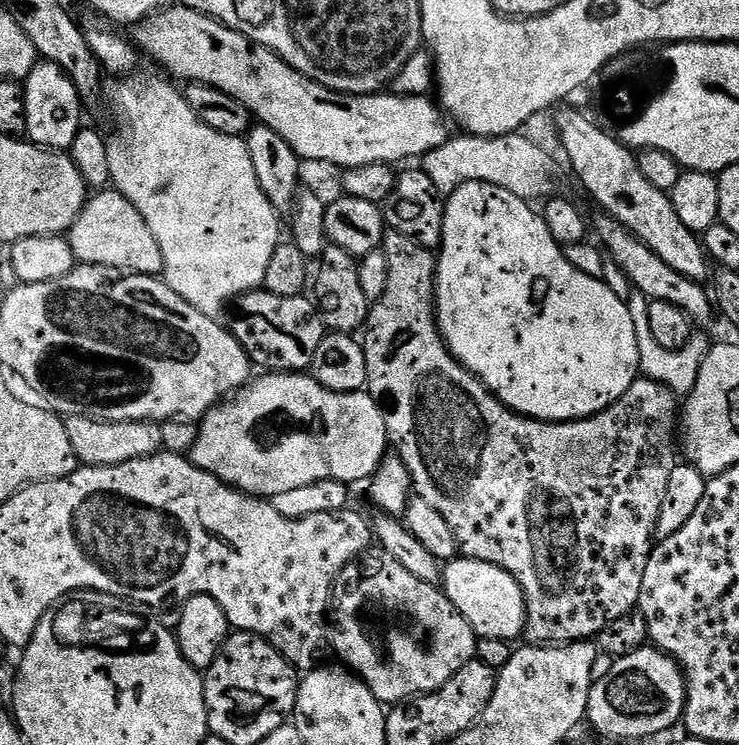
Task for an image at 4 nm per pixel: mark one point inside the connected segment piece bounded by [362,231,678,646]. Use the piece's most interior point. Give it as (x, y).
(570, 508)

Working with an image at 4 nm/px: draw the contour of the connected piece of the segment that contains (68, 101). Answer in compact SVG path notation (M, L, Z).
M37 62L27 80L23 81L26 102L26 136L31 143L54 152L71 149L74 138L82 127L80 108L82 101L76 84L57 64Z

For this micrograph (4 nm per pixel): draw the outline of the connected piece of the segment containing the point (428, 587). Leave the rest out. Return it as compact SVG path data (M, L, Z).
M365 555L359 561L356 577L349 582L344 593L339 593L334 624L340 627L340 633L337 636L335 633L334 648L340 651L341 658L349 664L345 665L364 681L381 704L396 706L445 688L467 664L472 663L478 637L437 585L414 578L414 574L394 562L392 556L372 555Z

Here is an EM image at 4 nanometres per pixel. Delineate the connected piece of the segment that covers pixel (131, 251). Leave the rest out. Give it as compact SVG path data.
M100 190L85 204L67 233L70 246L80 264L94 264L101 269L117 268L120 274L159 277L164 271L162 250L158 238L150 234L146 218L121 192Z

